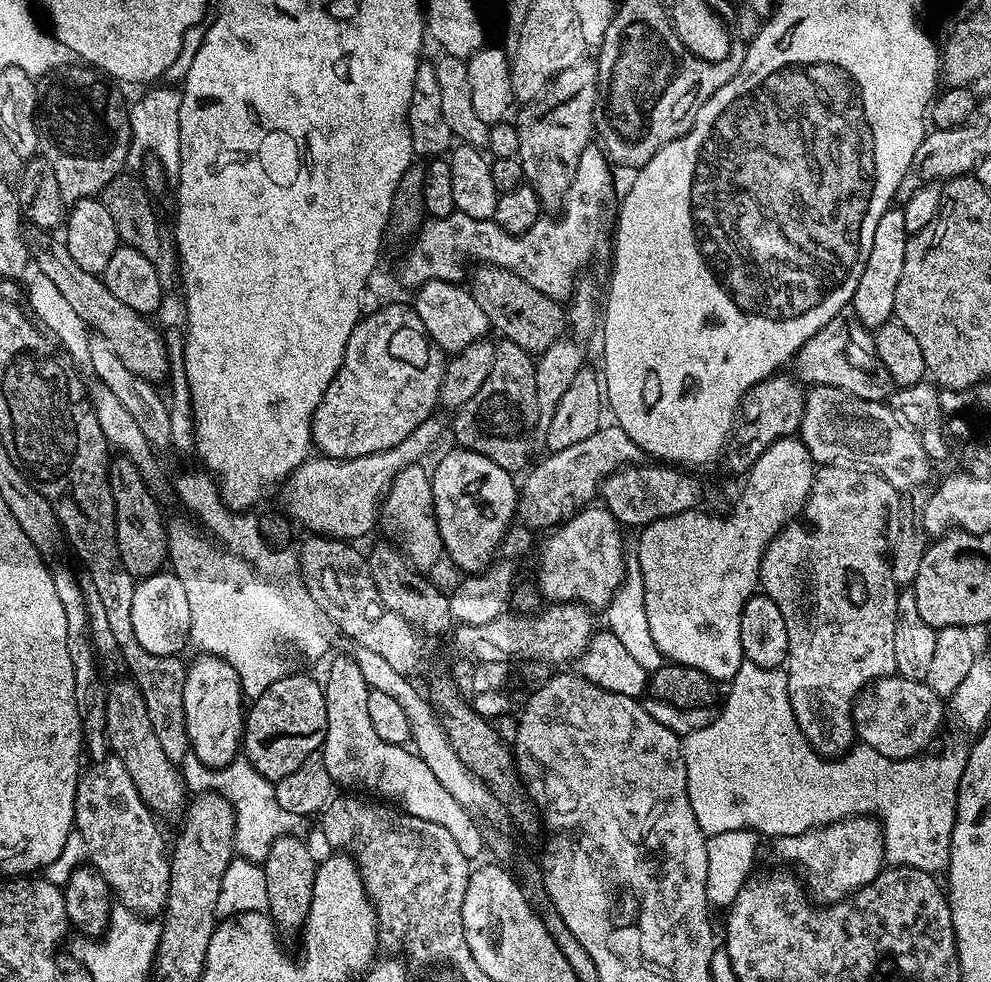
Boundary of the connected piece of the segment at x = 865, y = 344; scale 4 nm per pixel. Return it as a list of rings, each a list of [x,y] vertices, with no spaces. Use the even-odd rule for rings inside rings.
[[[851,310],[839,312],[822,330],[818,330],[800,347],[794,357],[795,371],[805,385],[834,386],[867,400],[887,401],[894,391],[890,370],[878,358],[876,337]]]

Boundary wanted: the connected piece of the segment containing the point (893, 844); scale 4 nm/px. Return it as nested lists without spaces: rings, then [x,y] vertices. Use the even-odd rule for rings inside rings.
[[[746,662],[738,670],[738,674],[734,674],[729,688],[732,689],[728,692],[728,701],[725,702],[724,709],[721,712],[715,713],[712,723],[702,726],[702,730],[694,730],[690,735],[683,737],[682,740],[682,759],[686,762],[686,782],[688,783],[690,806],[698,818],[698,826],[704,833],[715,834],[746,828],[753,833],[765,832],[768,838],[801,836],[802,833],[808,832],[811,828],[823,828],[824,825],[832,824],[835,820],[845,820],[848,816],[869,815],[879,820],[880,827],[884,829],[884,855],[889,865],[917,868],[933,874],[943,873],[947,869],[952,831],[956,821],[958,786],[962,782],[962,774],[966,770],[966,762],[968,761],[969,745],[967,743],[952,744],[949,748],[942,749],[941,752],[933,751],[931,754],[908,756],[905,760],[886,758],[882,754],[878,754],[878,750],[867,746],[853,746],[839,758],[825,758],[813,750],[810,742],[804,737],[800,729],[798,718],[794,716],[794,710],[790,706],[787,671],[780,668],[763,668],[757,664]]]

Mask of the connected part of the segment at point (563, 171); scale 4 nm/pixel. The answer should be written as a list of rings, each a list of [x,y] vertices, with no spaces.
[[[595,59],[579,60],[574,66],[560,72],[548,81],[547,88],[539,97],[525,103],[520,117],[514,120],[519,144],[518,159],[523,172],[523,179],[538,194],[541,209],[548,214],[559,213],[564,206],[564,199],[572,185],[574,170],[578,166],[578,158],[582,158],[582,150],[593,143],[594,121],[596,118],[596,62]]]

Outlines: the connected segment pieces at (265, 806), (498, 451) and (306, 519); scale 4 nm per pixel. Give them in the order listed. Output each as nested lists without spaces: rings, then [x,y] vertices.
[[[189,752],[180,762],[180,769],[184,785],[191,793],[219,792],[230,802],[235,812],[235,853],[248,859],[234,858],[230,862],[224,875],[224,885],[220,887],[219,911],[224,914],[265,911],[266,877],[260,863],[263,863],[274,840],[301,831],[303,817],[287,812],[278,804],[273,781],[262,778],[247,757],[238,756],[224,769],[208,769],[200,759]]]
[[[501,339],[496,344],[494,366],[486,374],[478,394],[466,402],[466,406],[455,409],[456,416],[450,420],[450,436],[459,447],[482,454],[490,462],[498,462],[502,470],[516,474],[519,468],[527,469],[528,455],[532,452],[532,435],[540,428],[538,394],[534,386],[536,365],[533,357],[522,346]]]
[[[430,418],[422,422],[398,446],[390,450],[382,450],[378,454],[366,454],[362,458],[350,458],[349,460],[331,460],[329,456],[320,454],[315,458],[309,458],[292,473],[290,481],[285,483],[284,500],[287,503],[285,509],[295,520],[297,525],[305,524],[312,534],[329,537],[333,540],[346,540],[349,542],[360,542],[360,539],[378,524],[381,515],[381,505],[384,503],[388,488],[395,480],[395,476],[404,467],[411,464],[419,464],[424,460],[423,456],[435,446],[440,440],[440,435],[445,435],[446,424],[437,418]]]

